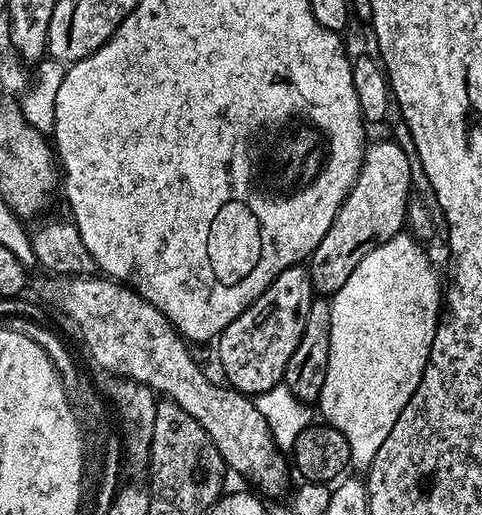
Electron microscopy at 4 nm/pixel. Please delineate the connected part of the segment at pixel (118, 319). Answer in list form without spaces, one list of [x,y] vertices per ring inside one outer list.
[[[93,275],[93,276],[57,276],[55,279],[48,279],[50,281],[46,282],[44,285],[44,297],[48,301],[53,301],[70,320],[76,324],[76,329],[80,332],[80,337],[84,340],[84,345],[88,348],[88,353],[101,365],[104,369],[113,369],[116,375],[119,375],[124,379],[131,379],[133,381],[140,382],[141,385],[148,386],[153,393],[157,395],[166,395],[167,400],[178,403],[178,407],[182,407],[182,411],[186,411],[186,415],[194,415],[194,419],[198,419],[198,423],[202,423],[202,427],[206,431],[206,435],[210,435],[210,439],[214,443],[214,447],[218,447],[218,455],[222,455],[225,466],[229,470],[232,469],[236,473],[241,473],[248,481],[253,481],[257,485],[255,488],[259,490],[265,498],[268,497],[280,497],[289,492],[290,484],[288,485],[288,469],[290,473],[290,465],[286,460],[285,454],[279,445],[276,444],[275,439],[271,435],[270,427],[267,426],[266,419],[262,417],[262,412],[258,411],[255,400],[249,394],[239,393],[238,390],[229,387],[227,384],[219,383],[220,385],[215,385],[206,374],[200,370],[200,365],[198,362],[192,358],[192,353],[187,349],[189,346],[186,344],[185,338],[181,337],[177,333],[176,328],[172,326],[166,319],[166,315],[162,315],[162,311],[158,311],[158,307],[154,307],[146,299],[142,299],[136,294],[136,290],[118,281],[111,280],[103,275]]]

